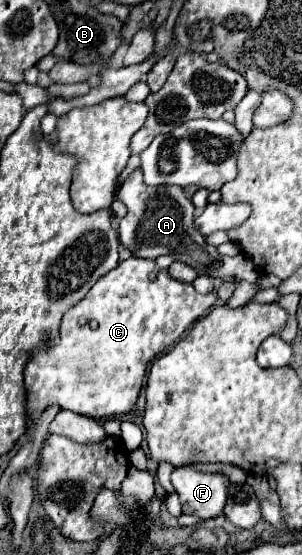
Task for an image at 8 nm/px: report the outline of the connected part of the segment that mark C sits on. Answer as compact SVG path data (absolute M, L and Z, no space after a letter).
M128 257L120 261L116 269L106 273L96 281L96 285L88 291L88 295L70 307L60 321L60 337L48 347L48 343L40 343L30 351L30 360L24 369L26 387L26 417L28 429L40 419L46 407L58 403L60 409L80 413L92 419L122 415L134 409L142 381L146 375L148 361L160 351L174 345L190 323L206 315L216 303L216 293L200 295L192 283L182 283L168 275L166 269L156 269L156 261Z

